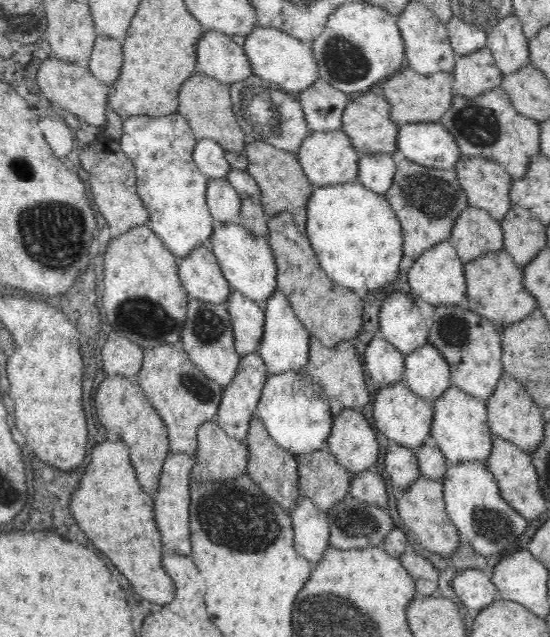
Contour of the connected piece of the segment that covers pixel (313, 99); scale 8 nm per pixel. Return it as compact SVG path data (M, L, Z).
M317 78L295 95L310 131L342 130L341 118L347 107L347 93Z

